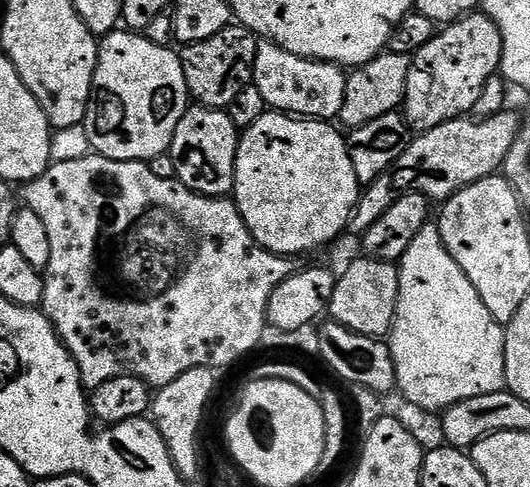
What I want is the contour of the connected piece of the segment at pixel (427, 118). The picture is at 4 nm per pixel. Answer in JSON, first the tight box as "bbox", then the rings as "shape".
{"bbox":[401,16,501,133],"shape":[[[464,16],[436,31],[435,37],[411,57],[401,115],[406,118],[412,133],[428,132],[433,126],[441,126],[441,122],[474,113],[485,82],[498,73],[500,62],[501,30],[497,30],[488,16]]]}

